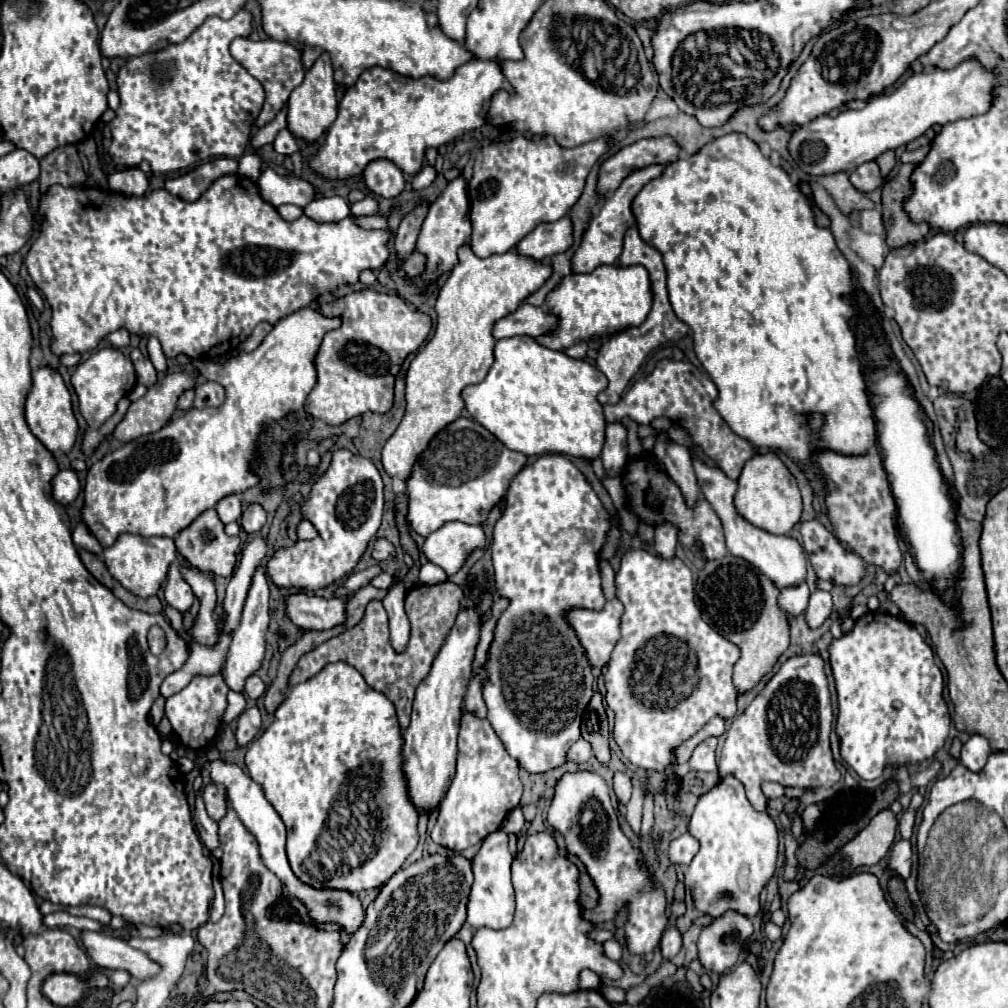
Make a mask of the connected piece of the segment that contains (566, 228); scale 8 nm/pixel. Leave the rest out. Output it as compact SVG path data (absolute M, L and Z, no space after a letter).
M564 216L556 222L546 222L536 226L524 240L518 242L516 252L544 260L558 252L566 252L572 246L572 220L570 216Z

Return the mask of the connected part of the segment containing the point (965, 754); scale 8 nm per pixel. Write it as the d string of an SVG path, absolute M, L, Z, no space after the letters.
M974 734L974 736L970 736L970 740L962 746L960 762L962 762L968 770L972 770L972 772L980 772L980 770L984 768L986 760L988 760L990 752L992 752L992 750L990 750L988 740L986 740L984 736Z

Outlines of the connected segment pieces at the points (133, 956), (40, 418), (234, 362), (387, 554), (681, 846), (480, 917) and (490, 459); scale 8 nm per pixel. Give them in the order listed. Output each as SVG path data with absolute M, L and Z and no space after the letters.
M82 930L80 936L82 936L86 954L100 968L126 970L138 980L150 978L150 976L158 974L158 970L160 970L160 966L156 962L152 962L146 954L142 954L140 950L134 950L132 946L128 946L126 940L114 938L112 934Z
M40 368L32 372L32 390L26 398L26 422L32 434L50 450L50 452L64 452L68 454L76 442L78 422L72 412L70 392L64 386L62 376L52 368Z
M302 308L278 324L264 338L264 342L254 352L242 352L224 362L202 362L194 360L192 364L200 370L206 380L228 380L226 400L218 408L188 410L180 418L170 420L156 434L136 438L122 448L106 454L98 460L86 478L84 488L84 508L82 520L96 536L96 540L108 548L116 542L122 532L132 532L140 536L176 536L184 530L196 516L204 510L214 508L224 496L240 494L260 482L260 478L250 470L250 462L256 456L258 436L268 428L270 422L284 420L290 412L298 412L316 384L314 356L318 346L328 330L340 326L340 318L324 318L318 308Z
M380 538L380 540L374 542L374 552L372 552L372 556L374 556L376 560L388 560L388 558L394 558L394 546L392 546L388 540Z
M688 832L674 838L670 842L670 850L668 850L668 856L670 856L670 862L672 864L690 864L692 858L696 856L698 852L698 840L694 836L690 836Z
M496 830L484 840L480 852L472 860L474 884L472 884L472 892L470 892L468 918L466 918L466 922L470 926L502 930L502 928L508 928L512 924L514 888L510 882L510 866L512 866L512 854L508 850L508 834L502 830Z
M470 418L454 420L442 432L438 432L428 444L428 448L420 454L418 464L414 466L414 474L406 484L410 496L410 504L408 504L410 528L426 538L428 534L432 534L434 530L438 530L440 526L452 520L460 520L466 524L484 524L490 510L504 498L510 480L526 466L526 462L528 458L524 454L506 448L496 436L492 436L476 420Z

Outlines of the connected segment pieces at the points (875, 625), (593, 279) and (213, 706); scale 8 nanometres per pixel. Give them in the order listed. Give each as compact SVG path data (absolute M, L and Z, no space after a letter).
M866 612L854 622L850 632L828 644L828 652L838 692L836 734L840 738L840 754L860 778L876 780L888 766L900 768L920 764L944 746L950 730L950 714L942 696L942 672L934 662L932 648L922 644L912 624L888 612Z
M598 266L592 274L570 274L546 298L546 306L560 318L560 326L540 336L538 342L550 349L564 351L576 342L594 340L608 334L640 326L652 306L652 286L648 270L636 266Z
M220 674L196 676L184 690L180 690L178 694L174 694L166 700L166 718L170 720L174 732L180 736L182 744L186 744L188 748L200 750L214 740L214 736L222 724L228 690L230 688L224 684Z

